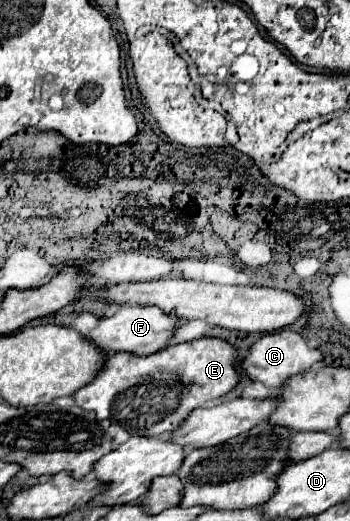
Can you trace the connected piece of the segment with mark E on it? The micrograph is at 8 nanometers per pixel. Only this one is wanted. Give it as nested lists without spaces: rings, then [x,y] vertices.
[[[215,337],[195,339],[169,345],[149,357],[133,357],[131,353],[115,353],[107,359],[105,369],[93,383],[81,387],[73,397],[85,411],[95,411],[97,419],[109,419],[131,435],[171,435],[185,417],[205,401],[219,399],[233,391],[239,383],[241,369],[239,349]]]

